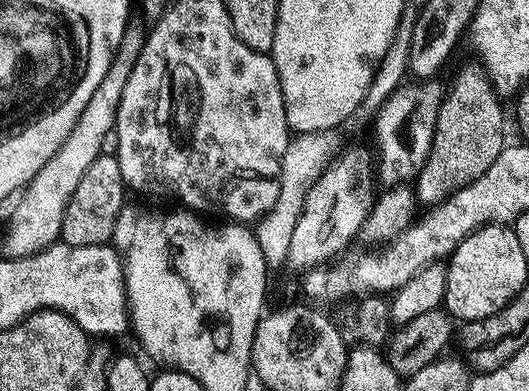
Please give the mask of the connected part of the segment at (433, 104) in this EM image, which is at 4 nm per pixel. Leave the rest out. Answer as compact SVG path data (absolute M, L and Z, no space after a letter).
M401 86L396 89L396 93L380 108L374 117L376 124L376 144L380 147L380 160L378 156L378 176L385 181L385 185L391 186L397 182L408 182L420 175L422 166L428 157L428 151L434 138L434 126L436 125L436 115L440 109L438 96L428 89L428 86L416 86L420 88L408 88Z

